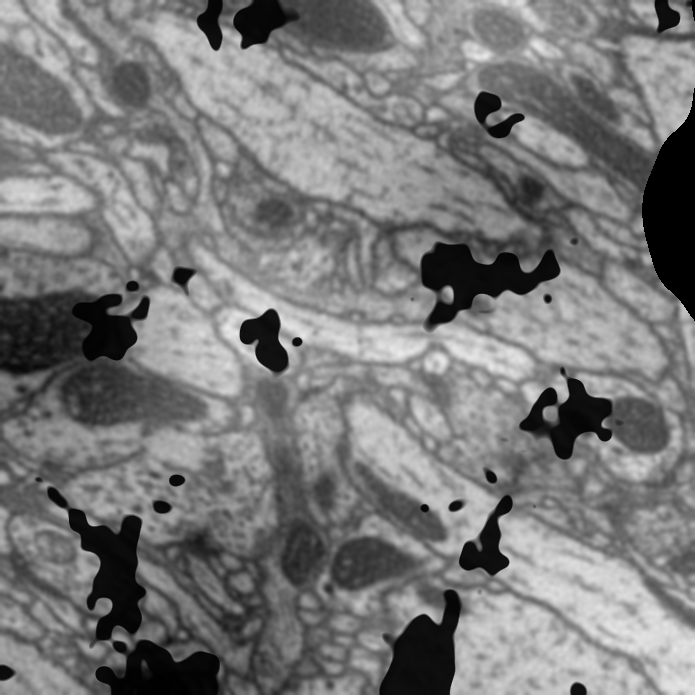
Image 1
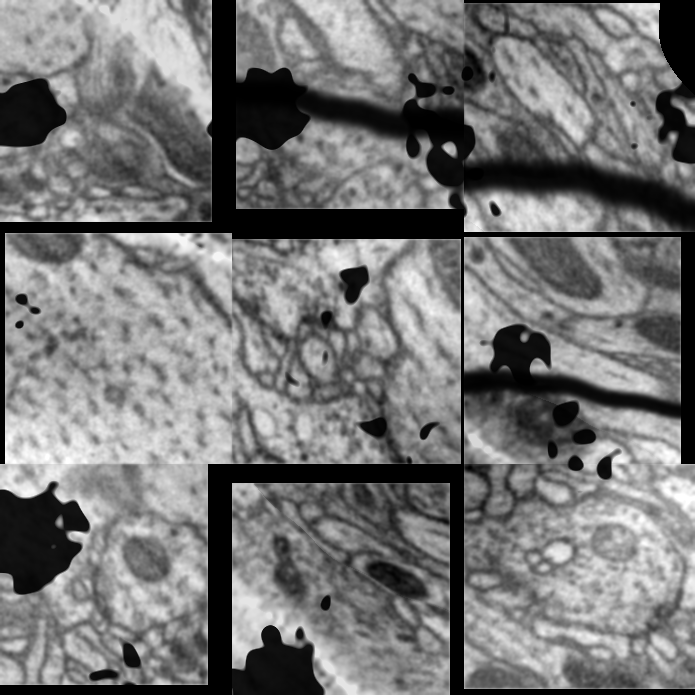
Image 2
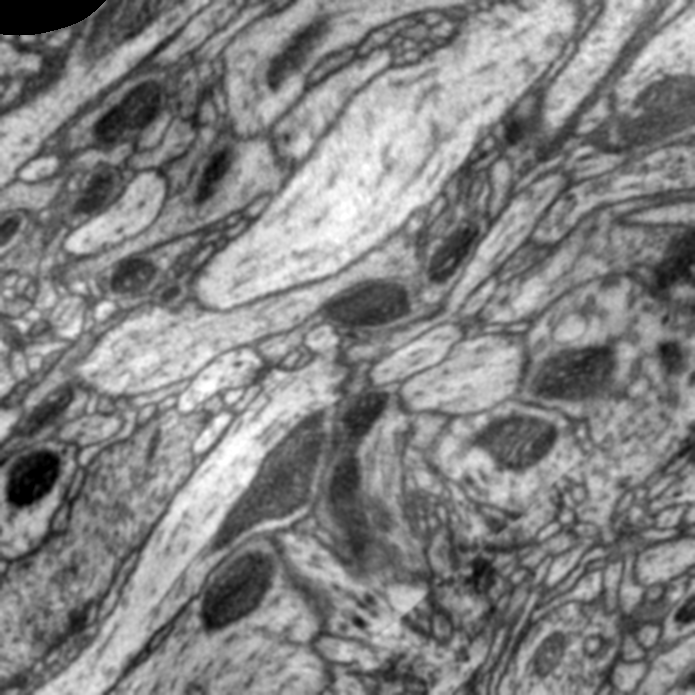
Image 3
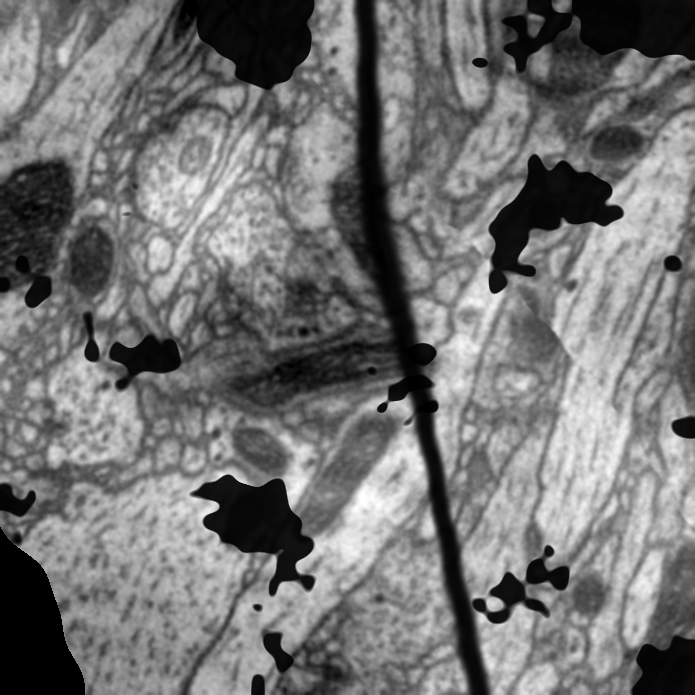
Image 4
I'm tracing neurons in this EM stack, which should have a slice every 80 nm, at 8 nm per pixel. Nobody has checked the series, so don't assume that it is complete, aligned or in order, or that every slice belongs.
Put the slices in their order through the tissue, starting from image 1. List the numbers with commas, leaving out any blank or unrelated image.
1, 4, 3, 2

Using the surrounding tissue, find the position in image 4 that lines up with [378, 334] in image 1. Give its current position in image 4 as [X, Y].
[451, 454]

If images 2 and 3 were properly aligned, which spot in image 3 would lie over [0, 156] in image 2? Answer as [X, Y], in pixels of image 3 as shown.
[494, 504]

